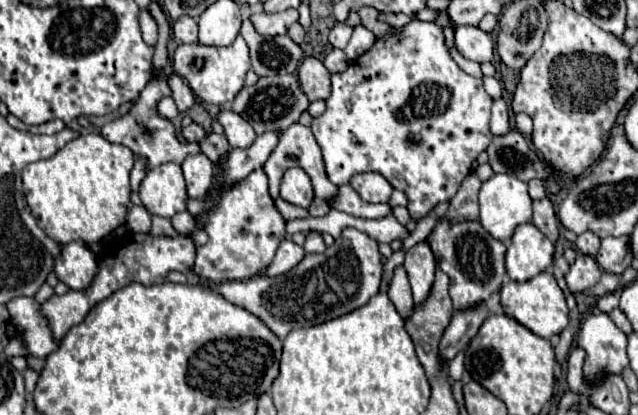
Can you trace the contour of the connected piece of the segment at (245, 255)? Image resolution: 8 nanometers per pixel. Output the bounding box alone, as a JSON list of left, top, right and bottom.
[186,168,286,284]

